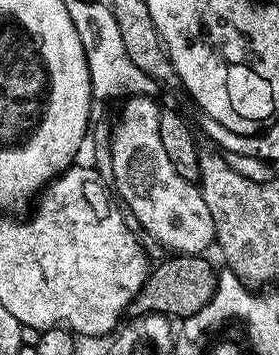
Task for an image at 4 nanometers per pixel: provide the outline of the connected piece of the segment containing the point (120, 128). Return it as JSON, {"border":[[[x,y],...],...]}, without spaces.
{"border":[[[138,96],[124,103],[121,119],[117,127],[112,127],[107,151],[107,157],[113,161],[111,182],[116,197],[124,203],[135,222],[137,217],[136,225],[141,225],[159,245],[166,246],[174,255],[204,255],[205,249],[214,245],[215,224],[200,189],[175,172],[175,164],[171,164],[159,136],[162,107],[153,102],[152,97]]]}

